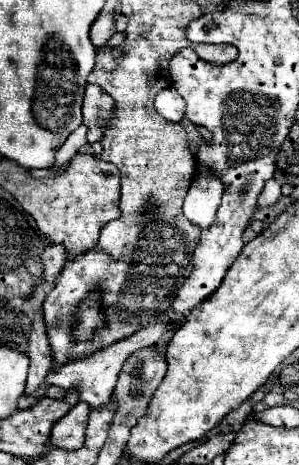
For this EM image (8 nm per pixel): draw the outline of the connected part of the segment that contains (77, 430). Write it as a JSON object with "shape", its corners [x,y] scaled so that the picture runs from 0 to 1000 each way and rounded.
{"shape":[[[264,862],[184,918],[171,923],[171,961],[197,966],[264,966],[278,961],[284,944],[284,923],[291,923],[291,901],[298,901],[304,875],[278,862]]]}

